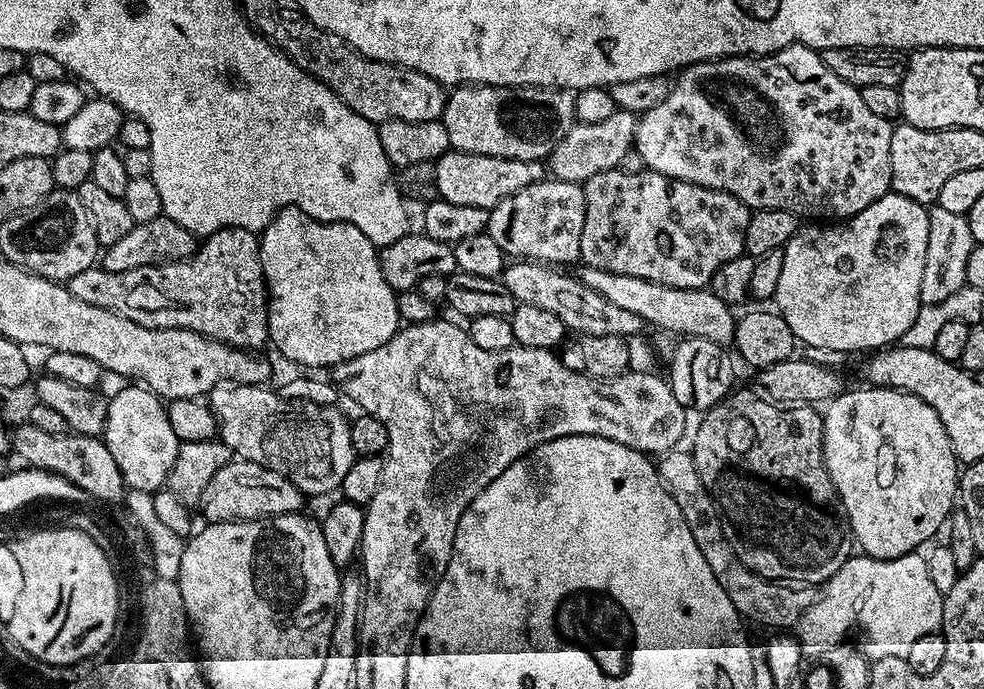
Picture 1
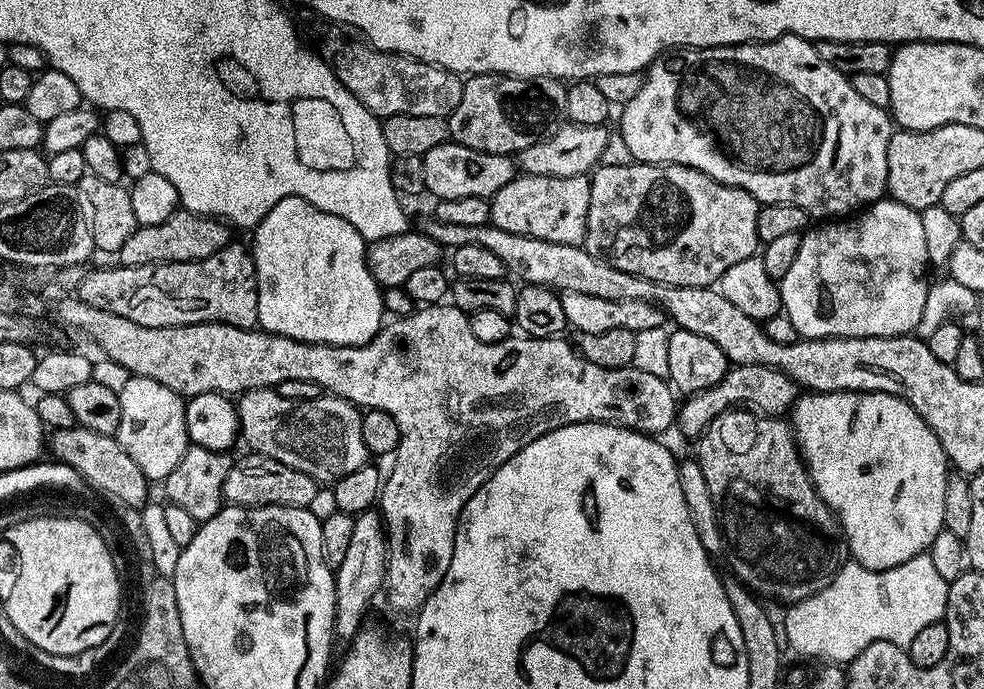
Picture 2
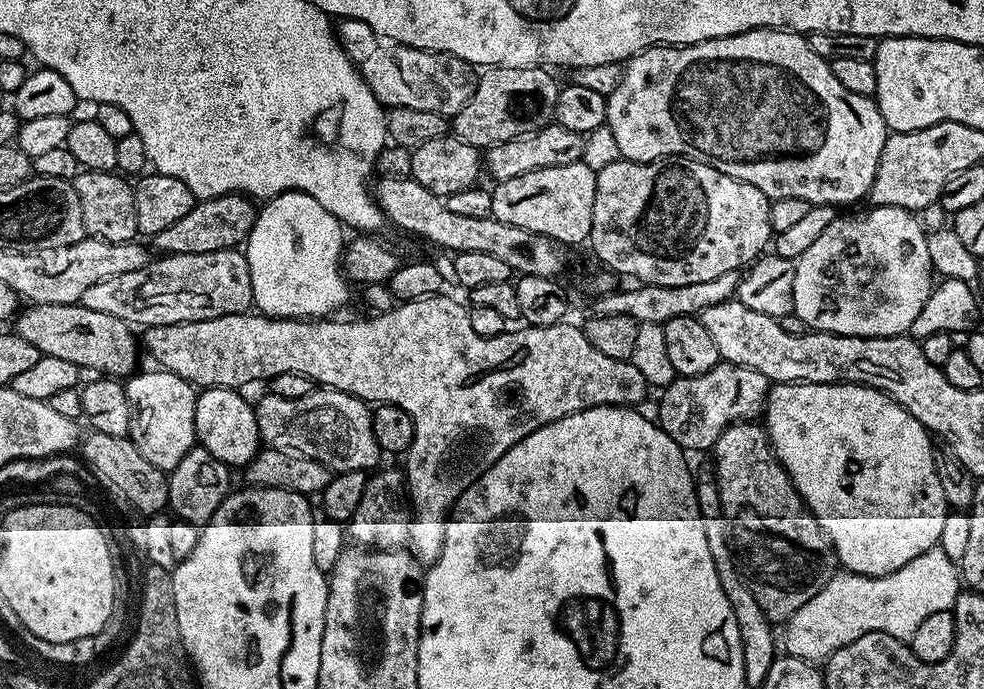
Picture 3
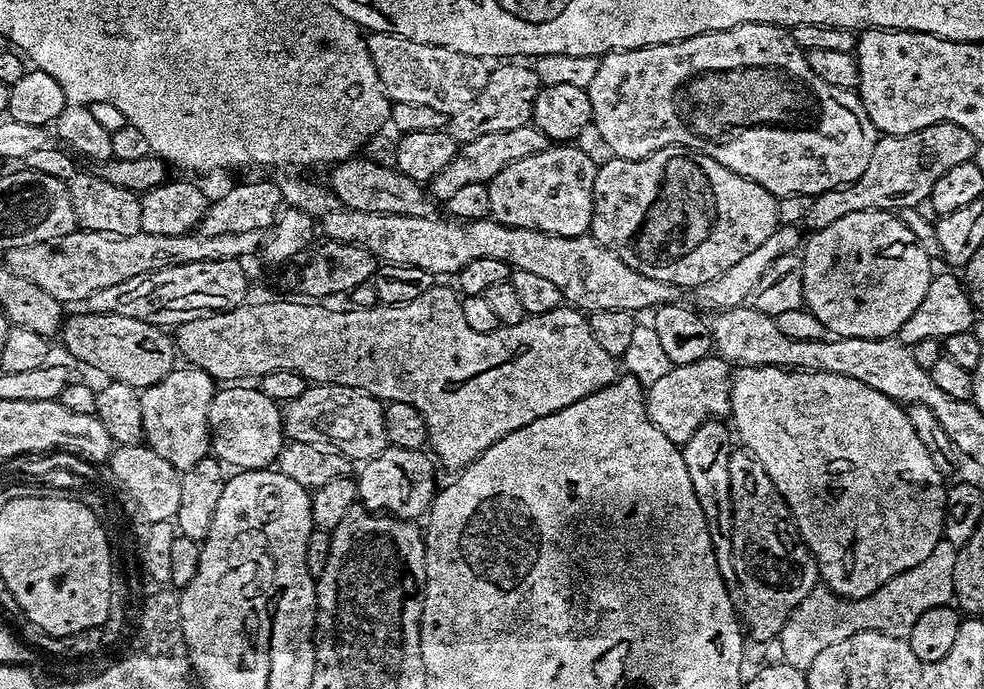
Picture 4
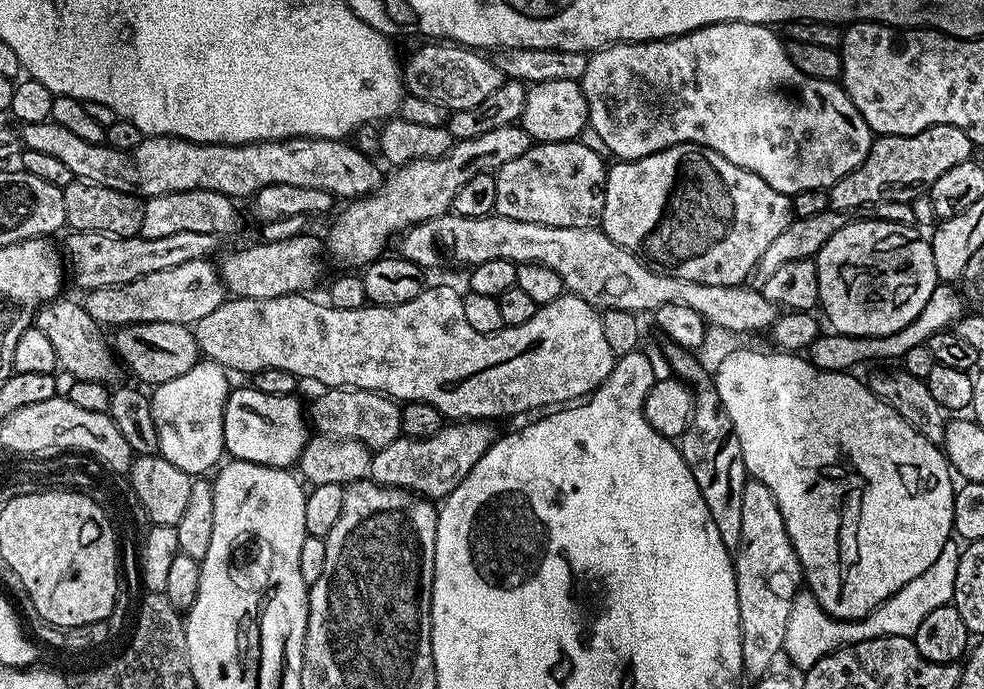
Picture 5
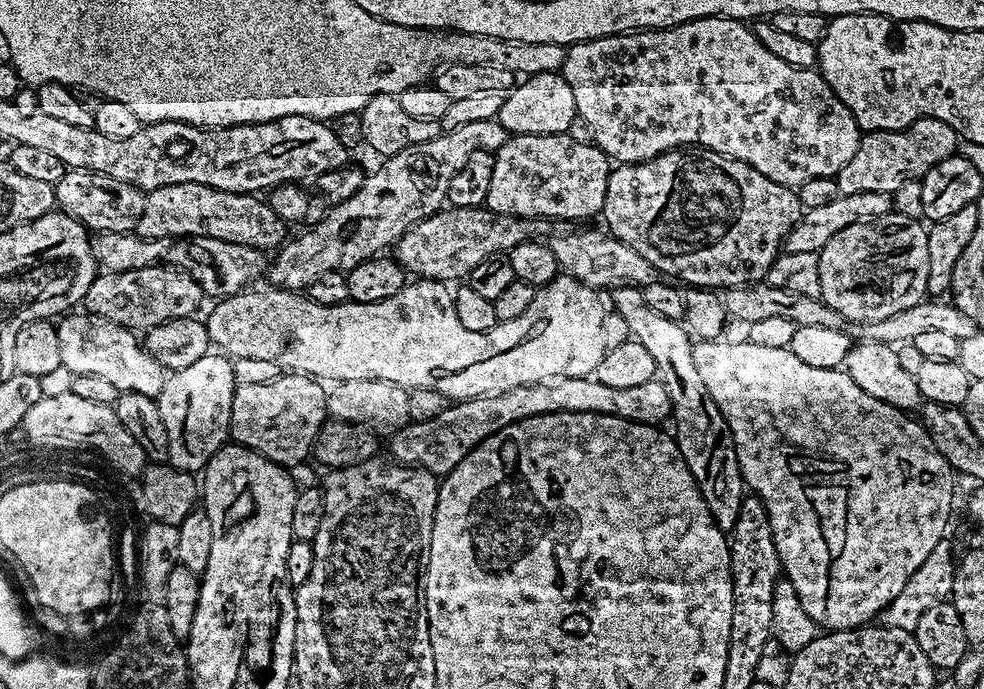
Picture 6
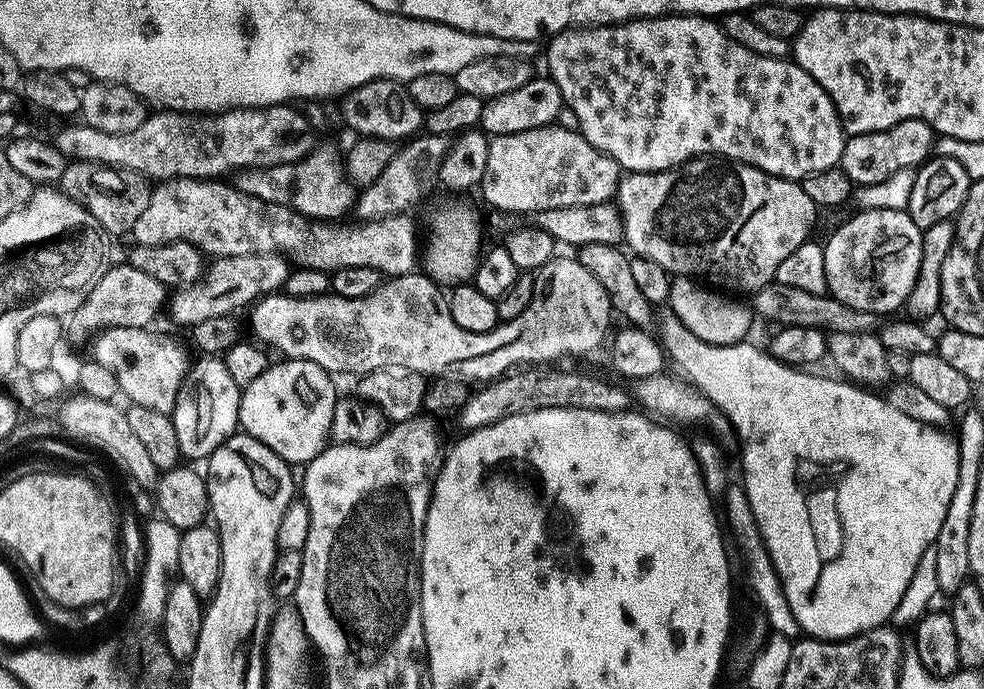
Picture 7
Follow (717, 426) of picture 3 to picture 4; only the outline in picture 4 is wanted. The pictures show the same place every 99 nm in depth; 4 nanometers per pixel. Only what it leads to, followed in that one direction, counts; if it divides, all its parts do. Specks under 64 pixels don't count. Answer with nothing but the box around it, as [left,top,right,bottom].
[644,354,730,446]

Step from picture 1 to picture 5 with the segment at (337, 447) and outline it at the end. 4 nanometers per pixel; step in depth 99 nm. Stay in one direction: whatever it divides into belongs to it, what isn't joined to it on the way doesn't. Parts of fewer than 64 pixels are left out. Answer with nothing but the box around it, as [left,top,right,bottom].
[310,388,401,450]

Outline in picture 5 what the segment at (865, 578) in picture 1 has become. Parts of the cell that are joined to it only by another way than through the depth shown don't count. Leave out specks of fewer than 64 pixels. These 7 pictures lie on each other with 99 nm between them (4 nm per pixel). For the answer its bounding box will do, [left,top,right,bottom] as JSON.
[783,542,961,670]

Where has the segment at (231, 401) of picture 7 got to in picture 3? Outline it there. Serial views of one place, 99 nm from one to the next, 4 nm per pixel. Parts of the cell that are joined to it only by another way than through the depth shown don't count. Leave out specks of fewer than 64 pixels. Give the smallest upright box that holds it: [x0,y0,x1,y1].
[124,370,197,474]

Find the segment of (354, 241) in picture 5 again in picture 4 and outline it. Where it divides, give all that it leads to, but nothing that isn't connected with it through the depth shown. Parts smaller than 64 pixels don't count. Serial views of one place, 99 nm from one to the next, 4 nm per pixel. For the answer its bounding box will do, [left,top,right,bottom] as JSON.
[431,122,548,202]

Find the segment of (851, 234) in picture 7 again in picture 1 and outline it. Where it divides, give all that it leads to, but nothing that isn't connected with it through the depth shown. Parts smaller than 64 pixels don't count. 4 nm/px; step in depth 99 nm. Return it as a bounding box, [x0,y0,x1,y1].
[774,191,929,353]

